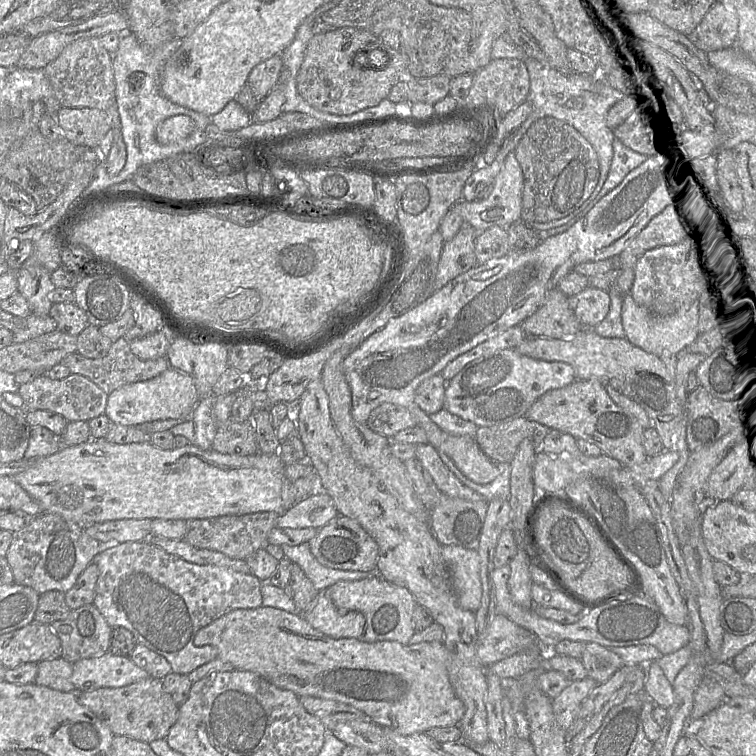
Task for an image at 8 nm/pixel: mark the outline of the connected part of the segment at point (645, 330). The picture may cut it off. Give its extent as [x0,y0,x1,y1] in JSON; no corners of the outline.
[621,293,699,356]

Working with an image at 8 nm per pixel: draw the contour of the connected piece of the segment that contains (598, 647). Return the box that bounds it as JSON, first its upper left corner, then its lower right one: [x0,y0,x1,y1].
[581,642,623,683]

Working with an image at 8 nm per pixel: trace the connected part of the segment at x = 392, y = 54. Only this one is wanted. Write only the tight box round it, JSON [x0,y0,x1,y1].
[296,27,408,115]

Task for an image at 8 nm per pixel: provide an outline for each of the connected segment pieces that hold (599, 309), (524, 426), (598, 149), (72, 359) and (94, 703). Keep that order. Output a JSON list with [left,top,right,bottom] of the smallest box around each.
[[568,286,610,329],[474,416,550,464],[491,34,621,198],[60,337,170,395],[77,677,179,743]]

